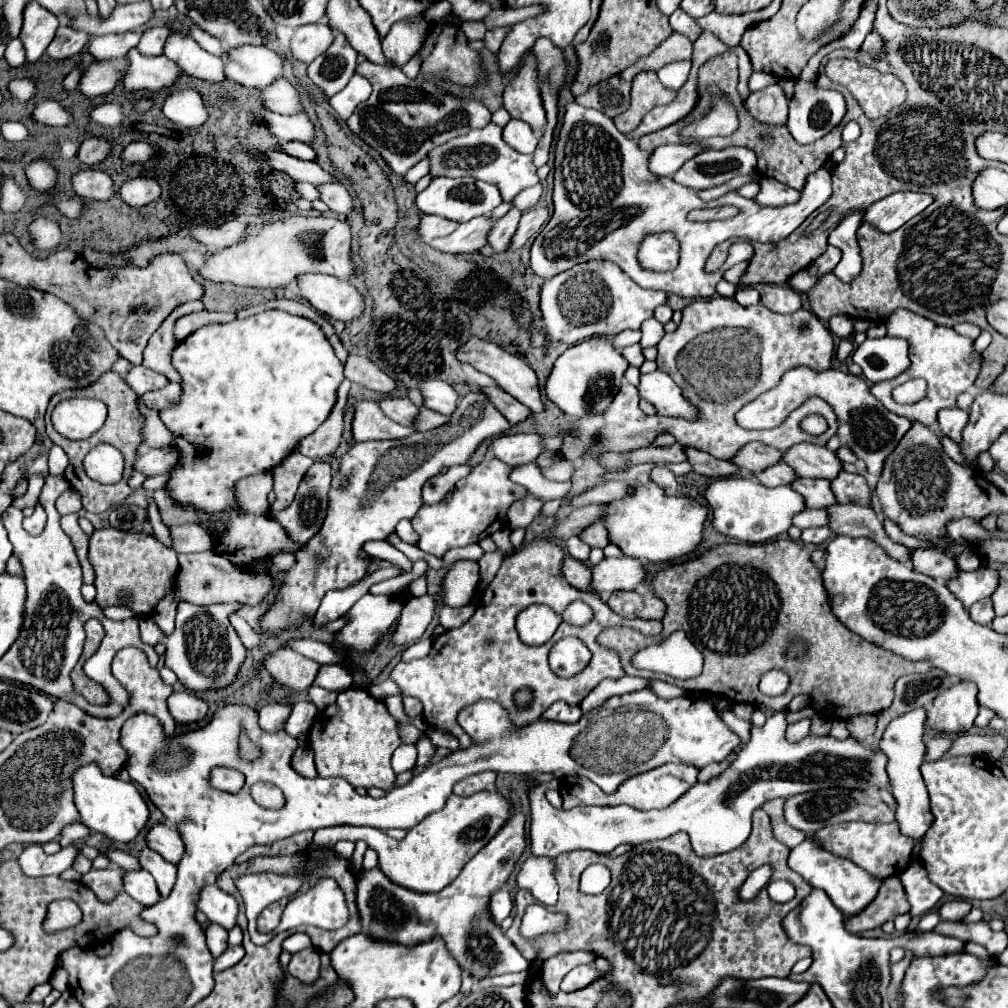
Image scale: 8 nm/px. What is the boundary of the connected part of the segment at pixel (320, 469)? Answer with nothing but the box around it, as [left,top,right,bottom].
[274,461,332,541]

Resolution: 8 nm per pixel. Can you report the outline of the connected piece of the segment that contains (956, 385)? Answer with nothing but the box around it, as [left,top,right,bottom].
[870,309,982,425]

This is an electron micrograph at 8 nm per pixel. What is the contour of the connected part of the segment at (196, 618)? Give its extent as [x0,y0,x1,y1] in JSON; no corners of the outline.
[140,601,246,691]

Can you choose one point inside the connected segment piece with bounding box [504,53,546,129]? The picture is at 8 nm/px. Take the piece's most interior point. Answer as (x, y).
(521, 99)

